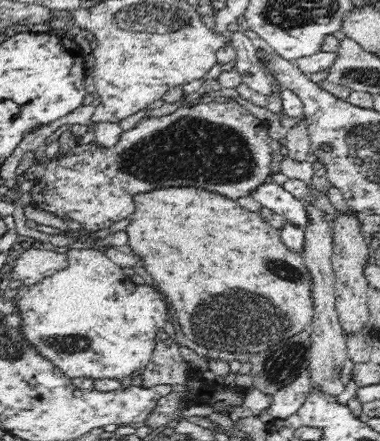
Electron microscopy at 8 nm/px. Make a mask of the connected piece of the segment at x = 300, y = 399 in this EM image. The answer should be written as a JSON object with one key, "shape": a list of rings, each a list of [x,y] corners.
{"shape":[[[306,370],[295,381],[285,388],[281,388],[272,396],[268,413],[273,419],[287,419],[289,416],[295,415],[295,412],[303,406],[308,398],[307,394],[312,390],[310,378],[309,372]]]}

